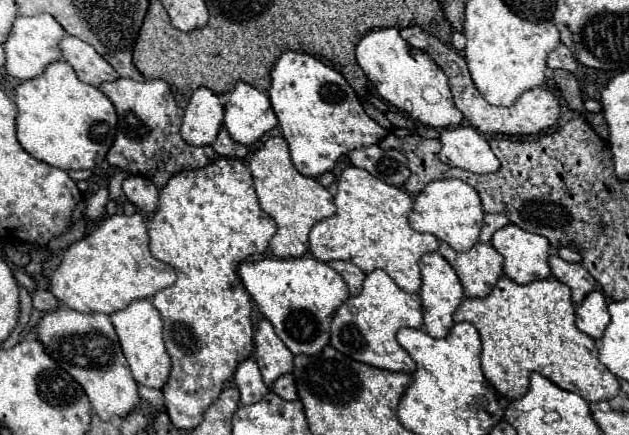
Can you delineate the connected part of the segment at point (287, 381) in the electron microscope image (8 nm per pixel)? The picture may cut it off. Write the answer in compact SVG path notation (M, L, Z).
M290 373L278 377L278 379L272 383L270 391L276 393L278 397L286 399L286 401L294 401L294 399L298 399L298 395L296 395L296 385L294 385L294 379L292 379Z

